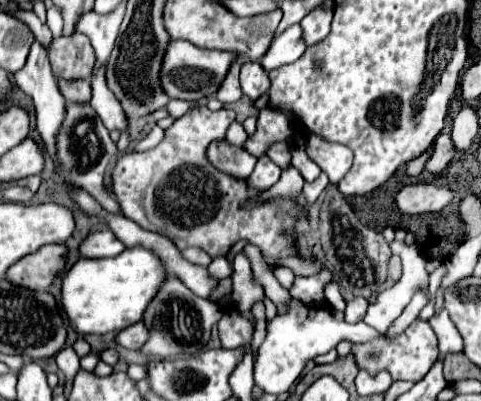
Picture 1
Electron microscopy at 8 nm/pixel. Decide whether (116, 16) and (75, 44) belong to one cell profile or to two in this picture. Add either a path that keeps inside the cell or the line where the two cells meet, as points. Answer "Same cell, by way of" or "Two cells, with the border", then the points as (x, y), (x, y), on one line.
Two cells, with the border (75, 32), (87, 35), (87, 37), (89, 37), (89, 39), (91, 40), (96, 55), (95, 66), (92, 72), (93, 77)

